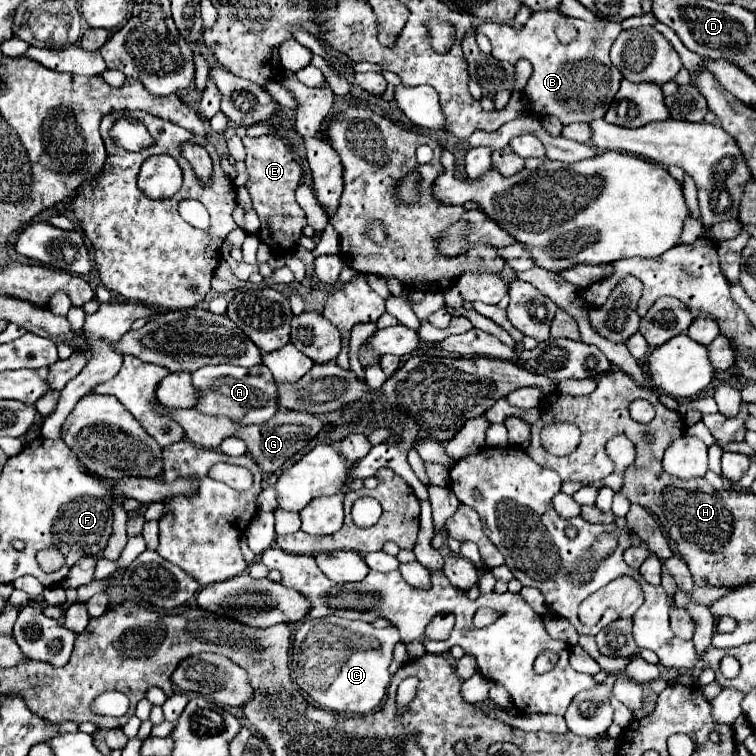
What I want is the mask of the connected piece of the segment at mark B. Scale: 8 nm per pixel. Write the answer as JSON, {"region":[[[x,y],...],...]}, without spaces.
{"region":[[[558,10],[552,12],[534,12],[526,26],[516,32],[508,24],[484,22],[476,26],[476,32],[482,32],[492,42],[492,56],[500,60],[508,60],[516,64],[518,58],[526,58],[532,62],[534,70],[524,88],[524,94],[532,102],[532,112],[544,116],[558,116],[562,124],[572,122],[592,122],[602,118],[614,100],[620,86],[620,72],[610,62],[610,46],[622,32],[618,22],[584,22],[578,20],[578,38],[570,44],[560,44],[556,38],[554,26],[566,16]]]}

